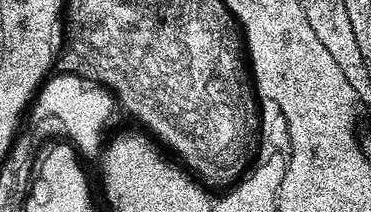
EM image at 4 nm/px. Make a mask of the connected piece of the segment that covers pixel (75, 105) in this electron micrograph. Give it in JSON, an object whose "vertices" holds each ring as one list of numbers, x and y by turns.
{"vertices":[[68,72,54,73,42,85,31,106,33,130,37,134,54,134,57,140,68,140,77,148,97,150,97,137,106,129,105,109,111,106,111,95,108,90,98,88,94,83,86,82,77,74]]}

